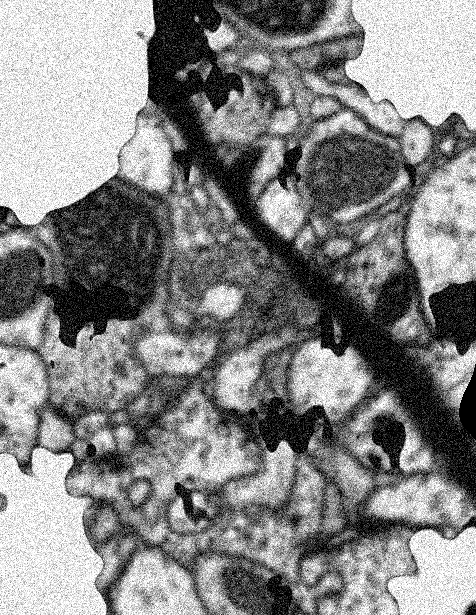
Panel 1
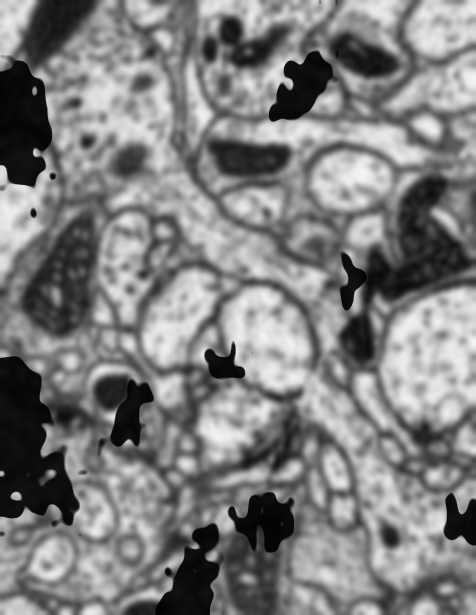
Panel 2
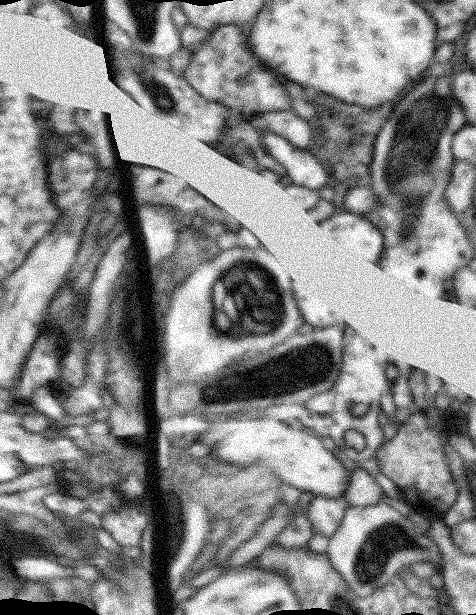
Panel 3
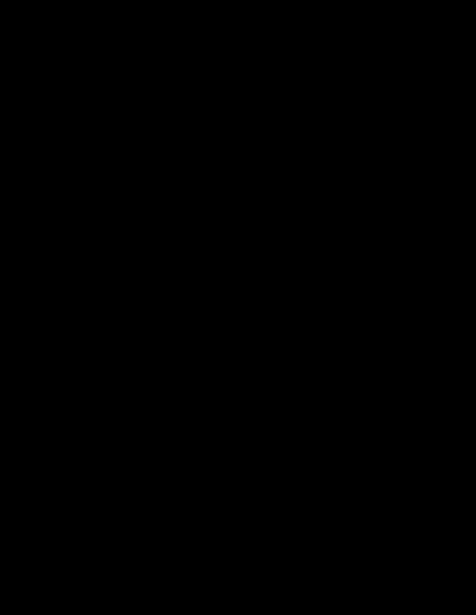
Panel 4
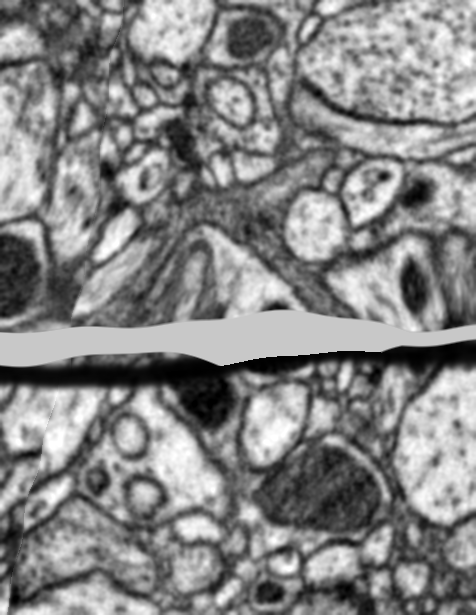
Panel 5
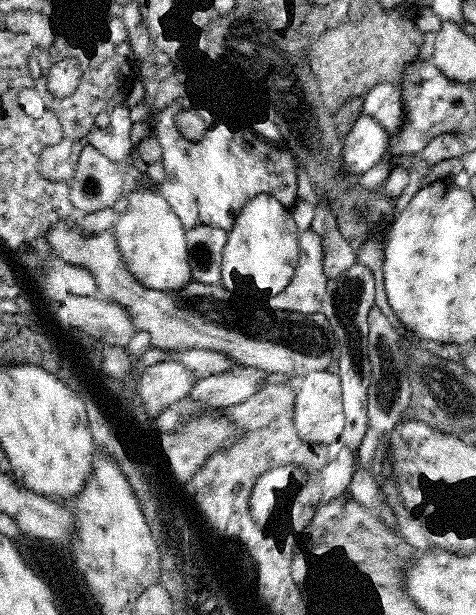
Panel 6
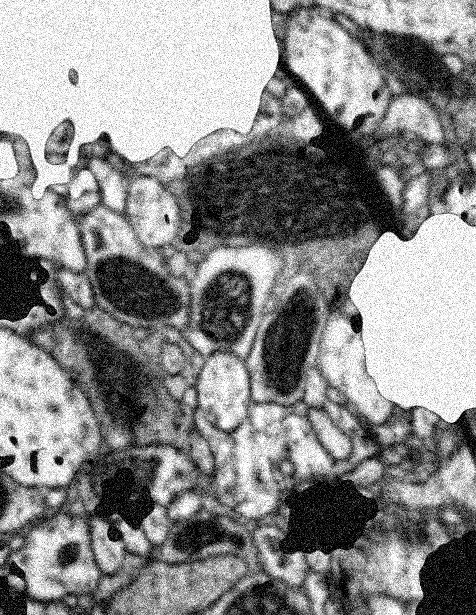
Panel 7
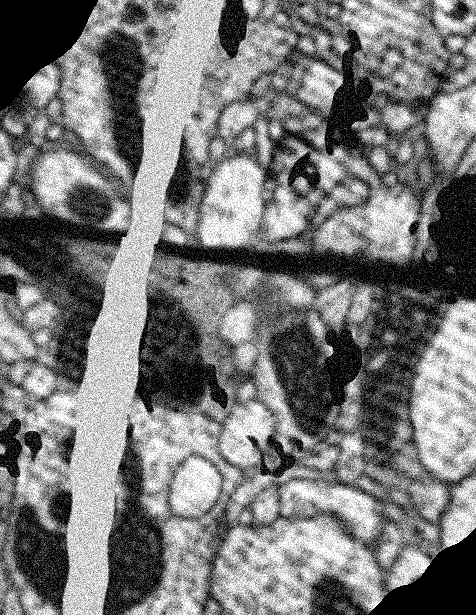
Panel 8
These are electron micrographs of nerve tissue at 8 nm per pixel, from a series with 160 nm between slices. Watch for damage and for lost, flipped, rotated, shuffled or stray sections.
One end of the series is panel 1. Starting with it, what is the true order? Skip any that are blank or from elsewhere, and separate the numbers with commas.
1, 5, 3, 7, 8, 6, 2

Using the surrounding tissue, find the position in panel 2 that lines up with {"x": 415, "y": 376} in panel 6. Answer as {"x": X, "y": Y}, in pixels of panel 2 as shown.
{"x": 450, "y": 250}

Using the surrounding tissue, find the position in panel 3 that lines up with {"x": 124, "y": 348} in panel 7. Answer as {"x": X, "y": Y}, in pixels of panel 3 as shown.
{"x": 283, "y": 152}

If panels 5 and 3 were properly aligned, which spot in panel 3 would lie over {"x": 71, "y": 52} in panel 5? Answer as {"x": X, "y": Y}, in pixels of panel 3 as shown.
{"x": 45, "y": 521}

